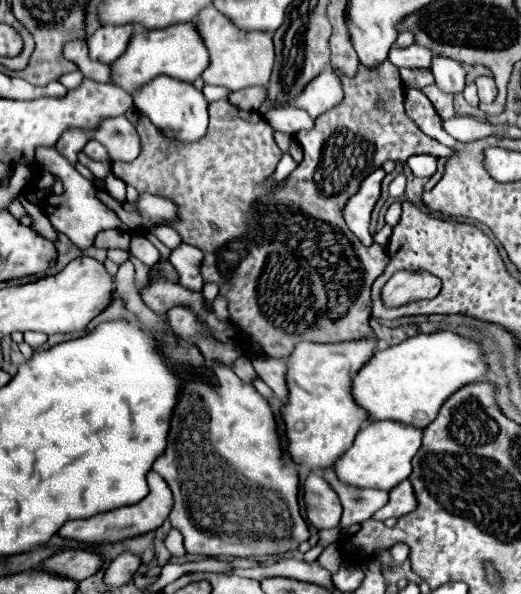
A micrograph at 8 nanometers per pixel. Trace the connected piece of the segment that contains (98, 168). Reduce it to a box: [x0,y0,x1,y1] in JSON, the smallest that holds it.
[81,151,111,179]

